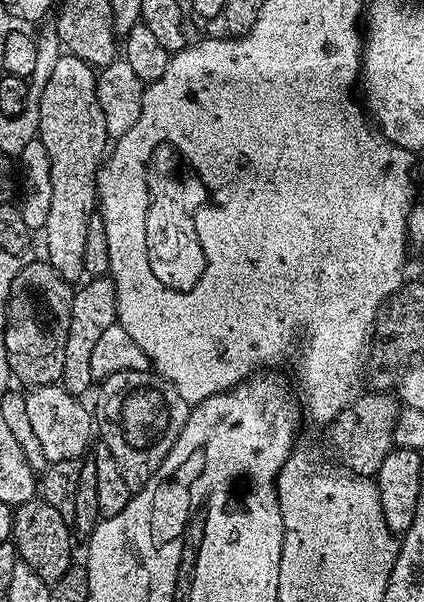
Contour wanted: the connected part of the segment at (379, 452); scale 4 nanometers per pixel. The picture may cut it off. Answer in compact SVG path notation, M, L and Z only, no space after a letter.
M360 393L337 417L326 424L327 443L335 454L334 462L355 475L374 477L381 469L381 461L391 452L391 431L401 410L401 403L391 393Z

